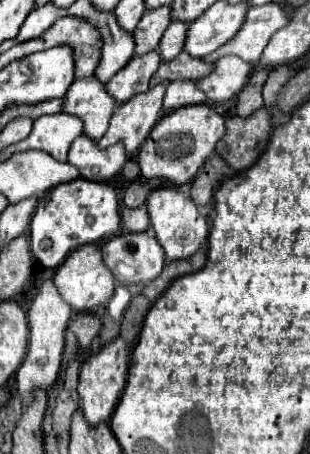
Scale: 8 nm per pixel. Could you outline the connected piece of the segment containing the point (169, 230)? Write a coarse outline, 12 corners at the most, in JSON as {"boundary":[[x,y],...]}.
{"boundary":[[171,187],[147,199],[157,241],[171,261],[209,235],[193,199]]}

